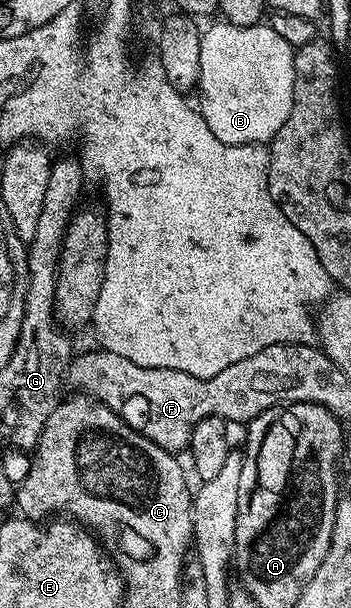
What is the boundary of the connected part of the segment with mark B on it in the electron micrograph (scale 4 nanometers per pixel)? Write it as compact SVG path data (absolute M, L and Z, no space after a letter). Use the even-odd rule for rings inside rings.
M218 20L215 26L205 27L200 40L200 76L196 87L202 93L200 109L212 136L224 144L233 146L257 146L268 144L284 128L288 112L294 103L295 47L272 32L269 24L256 26L234 26L225 20Z

